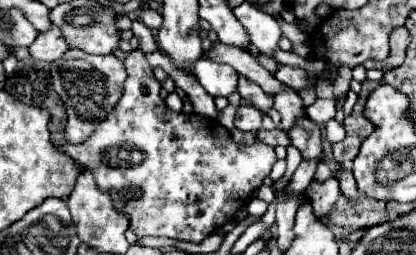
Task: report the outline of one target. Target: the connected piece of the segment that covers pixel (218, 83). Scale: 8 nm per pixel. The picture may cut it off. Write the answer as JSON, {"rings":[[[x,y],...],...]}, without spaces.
{"rings":[[[201,58],[193,66],[193,74],[199,80],[199,84],[211,94],[211,96],[229,96],[237,90],[237,78],[239,74],[225,64],[213,62],[209,58]]]}

